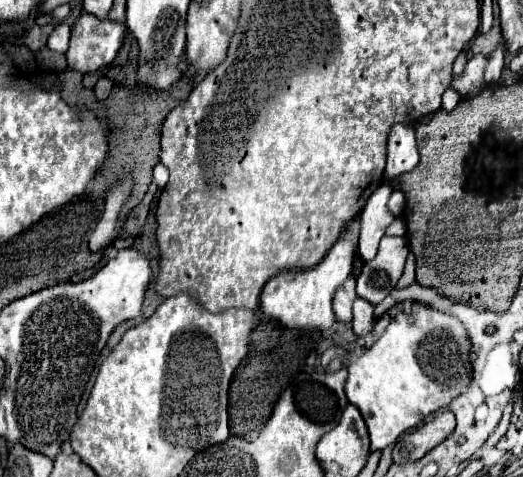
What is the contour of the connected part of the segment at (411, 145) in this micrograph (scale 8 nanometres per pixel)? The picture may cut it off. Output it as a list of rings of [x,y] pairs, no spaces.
[[[394,123],[388,131],[388,161],[386,175],[390,179],[412,171],[418,165],[418,149],[414,127],[404,123]]]

